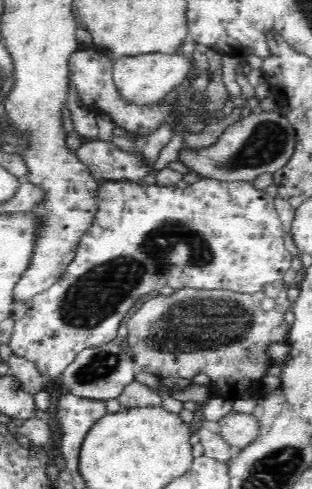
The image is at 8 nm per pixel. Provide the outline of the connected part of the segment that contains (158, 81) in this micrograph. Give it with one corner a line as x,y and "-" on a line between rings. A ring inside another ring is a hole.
149,51
135,56
120,55
114,59
113,79
123,97
130,101
137,104
160,101
173,92
175,85
181,85
185,81
192,63
191,58
183,56
179,51

